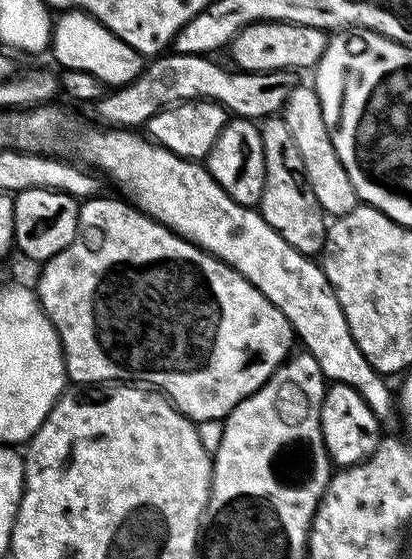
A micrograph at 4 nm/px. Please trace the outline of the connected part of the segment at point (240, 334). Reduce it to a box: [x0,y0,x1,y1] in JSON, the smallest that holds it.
[36,197,296,424]

